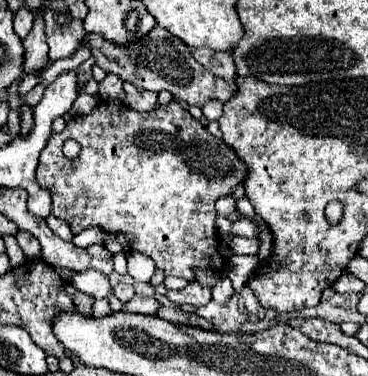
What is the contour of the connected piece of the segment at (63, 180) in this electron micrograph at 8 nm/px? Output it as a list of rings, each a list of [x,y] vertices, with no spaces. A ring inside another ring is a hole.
[[[176,100],[150,112],[136,112],[116,102],[100,102],[90,114],[70,118],[62,132],[50,134],[36,168],[38,184],[52,194],[52,216],[68,222],[72,234],[80,234],[90,226],[108,234],[122,232],[130,238],[130,250],[150,256],[156,268],[166,276],[178,276],[188,282],[194,280],[198,268],[222,272],[228,266],[228,260],[218,254],[220,240],[214,224],[214,202],[220,196],[232,194],[234,188],[244,182],[246,174],[248,168],[234,150],[224,140],[214,138]],[[66,140],[76,140],[82,146],[82,154],[74,162],[66,160],[62,154],[62,144]],[[186,152],[192,152],[192,162],[186,160]]]

